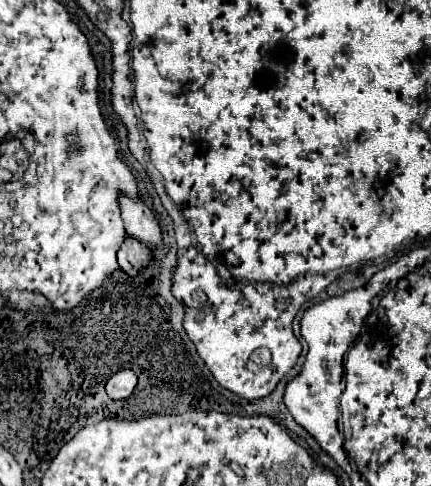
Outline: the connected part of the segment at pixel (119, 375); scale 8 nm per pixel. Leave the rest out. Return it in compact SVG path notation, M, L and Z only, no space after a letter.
M120 370L106 382L106 392L112 400L128 398L136 388L136 374L132 370Z

